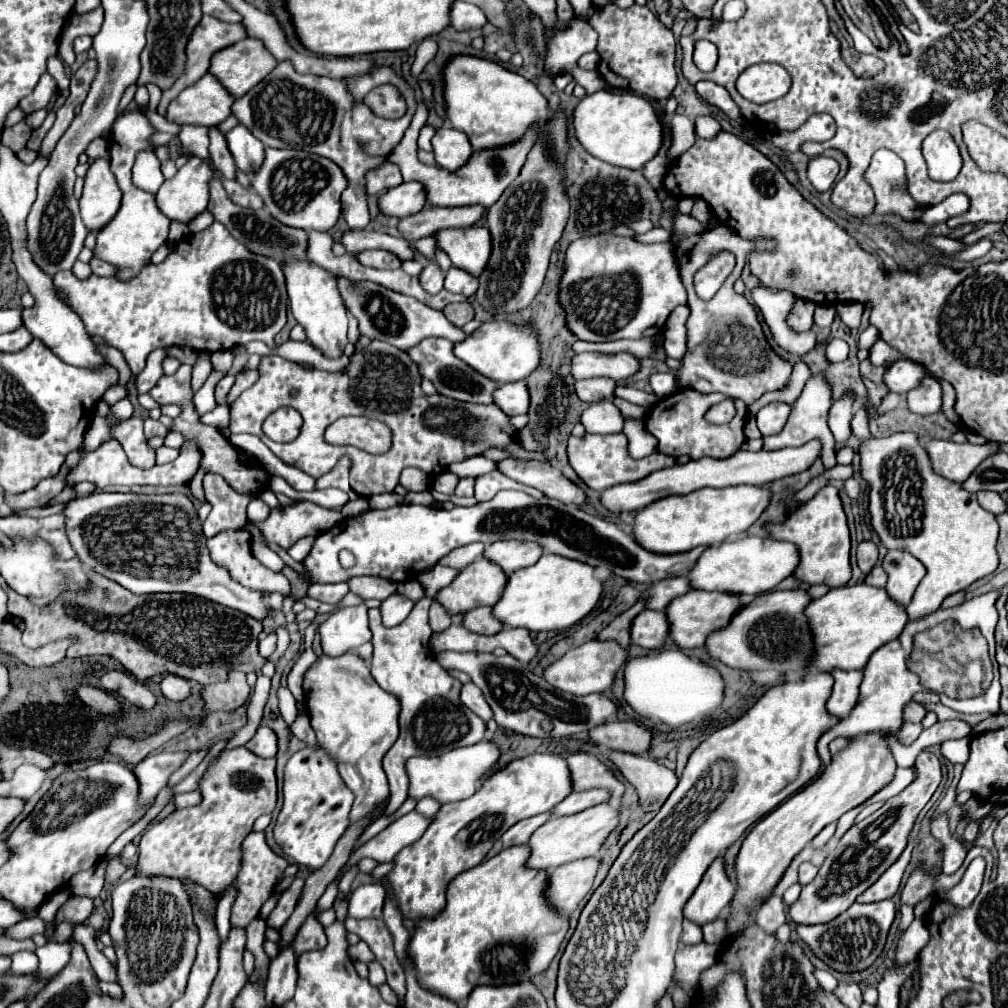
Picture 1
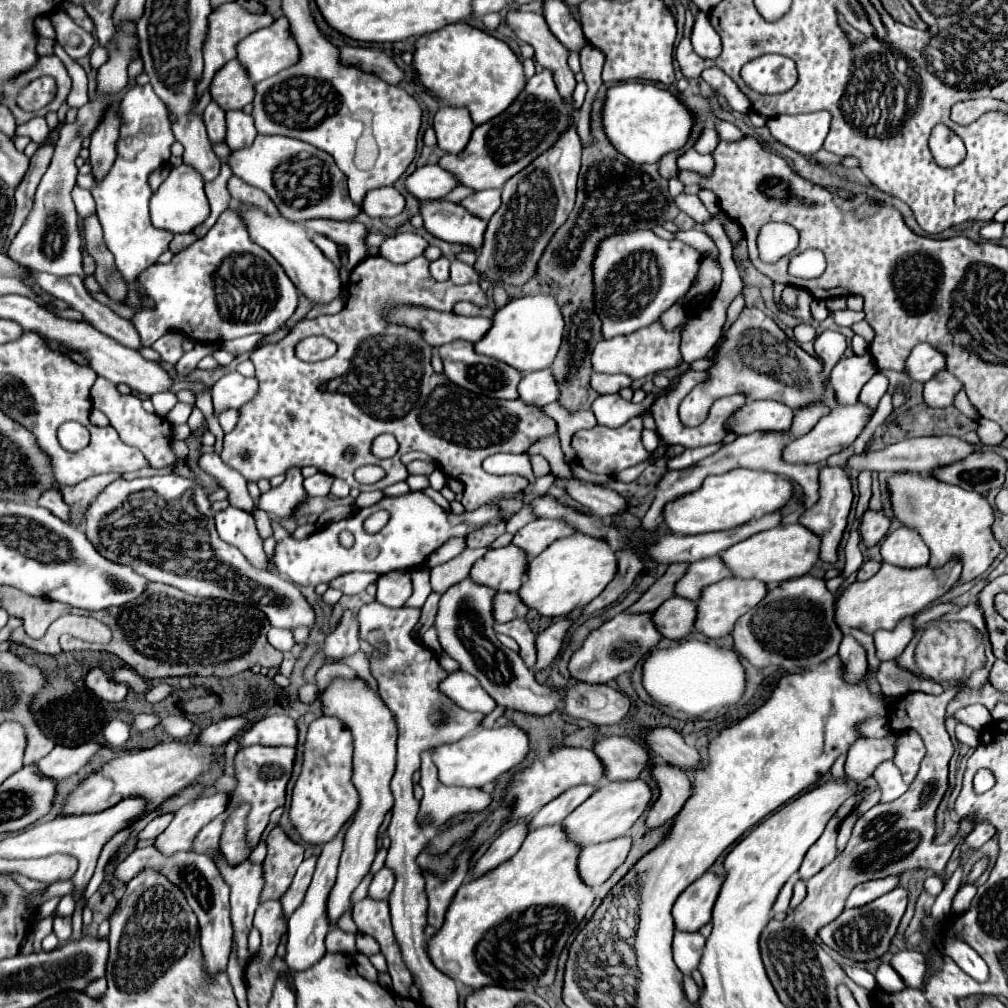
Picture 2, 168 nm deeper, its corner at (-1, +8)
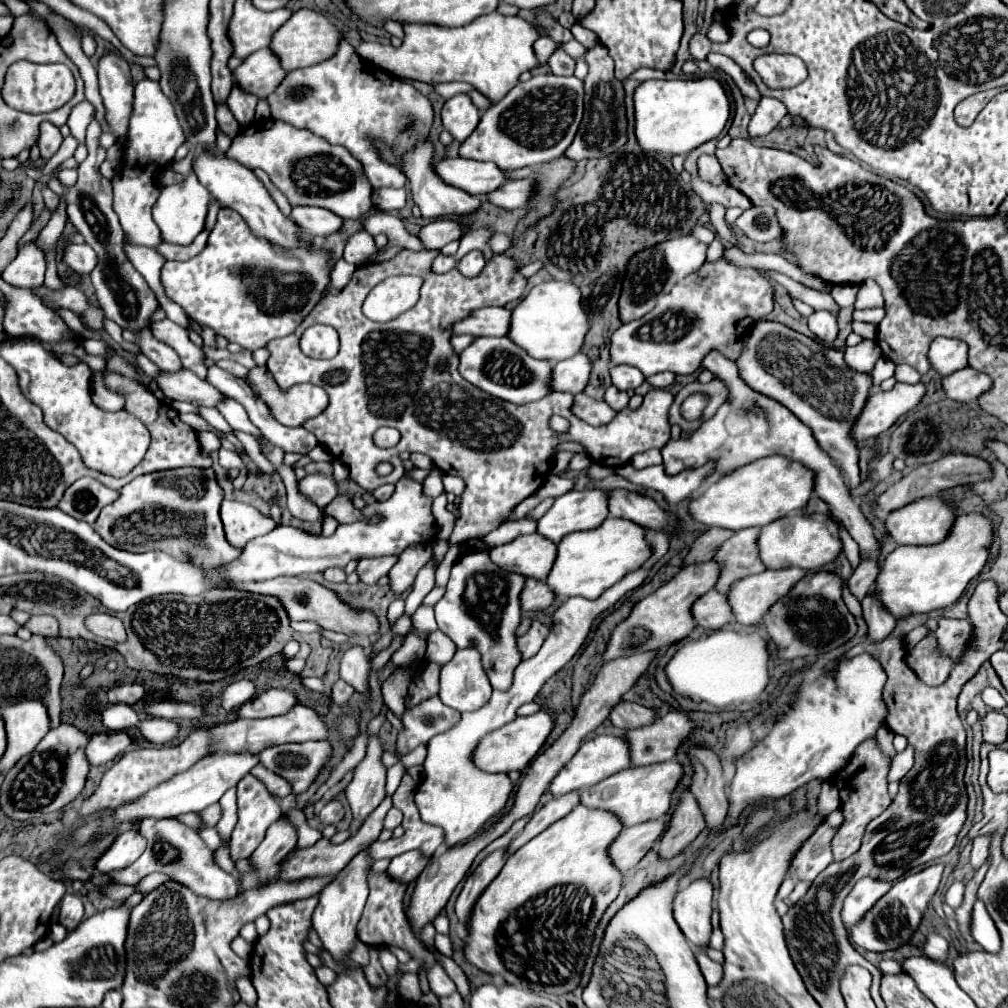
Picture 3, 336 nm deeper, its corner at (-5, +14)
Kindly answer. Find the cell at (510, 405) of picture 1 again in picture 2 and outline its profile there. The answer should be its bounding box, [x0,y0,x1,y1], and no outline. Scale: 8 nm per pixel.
[519,369,559,405]

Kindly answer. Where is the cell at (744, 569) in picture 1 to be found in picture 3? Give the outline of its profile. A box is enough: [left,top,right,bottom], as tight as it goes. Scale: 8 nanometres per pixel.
[757,513,841,571]

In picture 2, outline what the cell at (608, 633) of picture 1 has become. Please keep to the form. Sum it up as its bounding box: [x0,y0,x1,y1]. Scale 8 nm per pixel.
[627,563,689,613]

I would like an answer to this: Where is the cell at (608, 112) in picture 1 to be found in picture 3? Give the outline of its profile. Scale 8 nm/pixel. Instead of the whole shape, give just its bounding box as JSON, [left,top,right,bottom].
[633,79,729,155]

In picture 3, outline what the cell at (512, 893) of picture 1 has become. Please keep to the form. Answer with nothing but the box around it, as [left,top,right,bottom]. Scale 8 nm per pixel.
[463,805,621,995]

